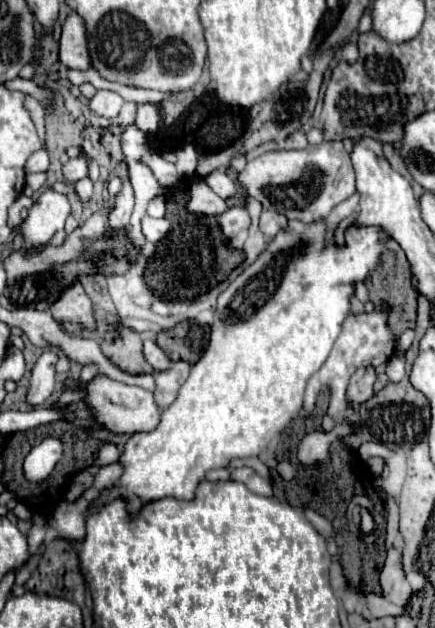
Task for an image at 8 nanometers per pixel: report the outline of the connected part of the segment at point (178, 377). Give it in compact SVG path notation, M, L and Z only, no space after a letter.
M174 361L174 363L170 365L170 369L160 371L160 373L156 375L156 391L154 391L154 393L156 393L156 403L158 403L162 409L170 407L170 405L176 401L178 389L180 389L182 383L188 379L190 369L192 369L190 363L186 363L186 361Z

